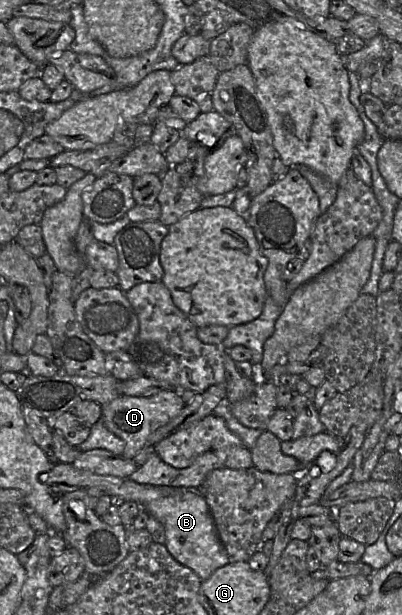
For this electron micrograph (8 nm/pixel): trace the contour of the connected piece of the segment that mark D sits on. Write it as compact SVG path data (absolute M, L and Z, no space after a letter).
M162 391L150 397L120 395L110 403L101 406L101 420L104 425L126 444L121 456L132 459L145 446L149 436L177 417L186 405L180 391Z

